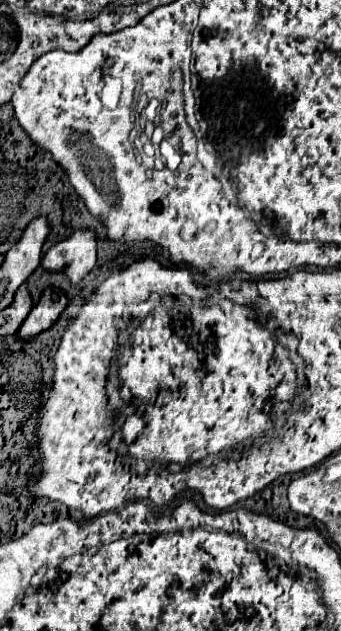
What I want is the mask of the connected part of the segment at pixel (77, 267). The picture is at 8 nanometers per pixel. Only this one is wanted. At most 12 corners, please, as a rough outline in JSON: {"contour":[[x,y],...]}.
{"contour":[[76,230],[42,258],[78,284],[96,264],[94,230]]}

